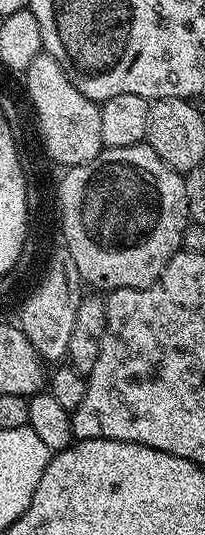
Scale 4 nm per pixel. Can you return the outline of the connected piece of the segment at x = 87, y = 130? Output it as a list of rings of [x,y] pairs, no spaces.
[[[44,53],[37,55],[35,61],[23,72],[25,87],[29,90],[27,93],[28,102],[31,104],[32,114],[35,116],[36,126],[39,128],[39,139],[45,142],[45,151],[57,163],[62,163],[62,168],[68,169],[78,167],[87,161],[94,159],[103,149],[101,134],[99,133],[99,113],[100,106],[94,100],[87,98],[67,77],[63,65],[55,61],[55,57]]]

